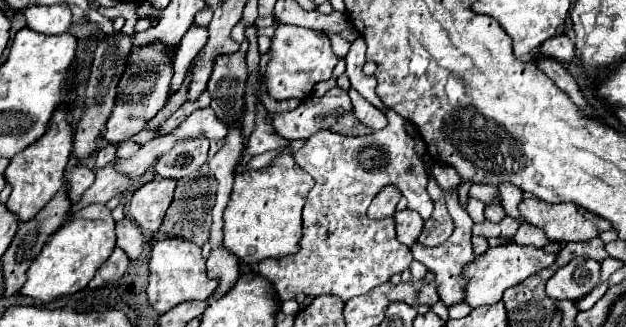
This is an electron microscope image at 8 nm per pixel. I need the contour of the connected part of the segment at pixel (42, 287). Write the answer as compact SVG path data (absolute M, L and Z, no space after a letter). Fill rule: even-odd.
M107 205L83 207L77 213L73 213L57 233L51 235L51 241L45 243L41 253L33 259L33 263L27 271L27 283L23 285L21 293L29 295L29 297L35 297L39 301L45 301L45 303L49 303L51 299L55 299L59 295L77 293L77 291L87 287L87 283L93 279L95 271L109 259L109 255L113 253L113 247L115 247L115 221L111 217L109 207Z

